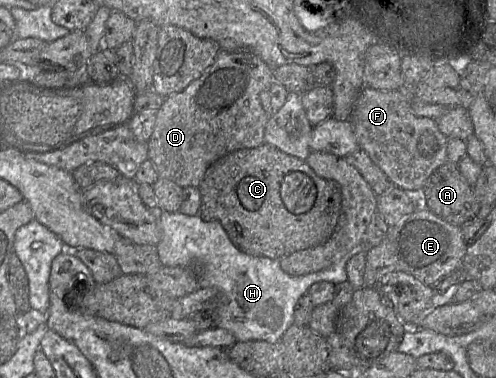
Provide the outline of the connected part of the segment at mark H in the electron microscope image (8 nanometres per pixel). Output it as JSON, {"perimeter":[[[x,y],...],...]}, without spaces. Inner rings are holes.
{"perimeter":[[[164,211],[158,222],[162,229],[162,238],[157,244],[161,264],[189,268],[200,280],[200,288],[212,287],[219,291],[215,327],[228,330],[236,342],[280,342],[286,330],[294,324],[294,308],[298,299],[307,294],[315,283],[336,285],[347,281],[348,261],[359,252],[366,251],[361,244],[327,269],[292,276],[282,270],[280,259],[252,256],[239,250],[218,221]]]}

